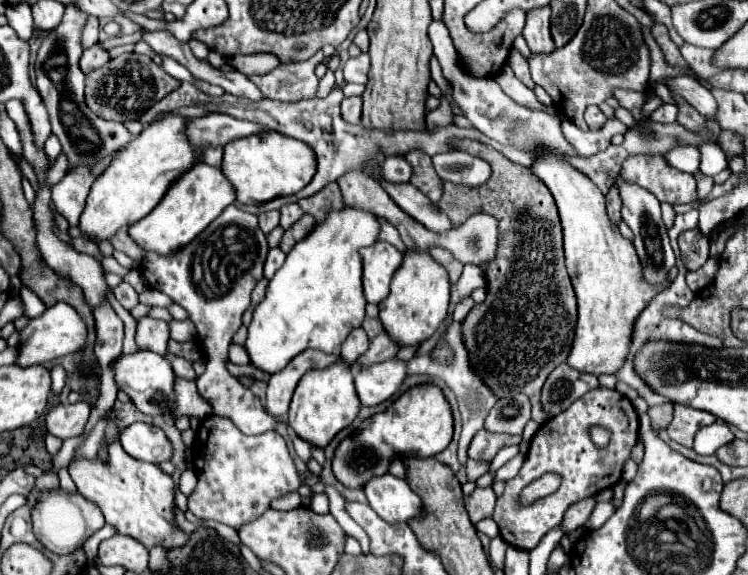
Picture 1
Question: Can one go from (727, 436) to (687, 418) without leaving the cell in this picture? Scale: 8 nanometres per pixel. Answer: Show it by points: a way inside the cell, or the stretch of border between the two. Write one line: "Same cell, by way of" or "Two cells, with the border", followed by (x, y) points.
Two cells, with the border (693, 448), (694, 438), (697, 434), (697, 431), (699, 431), (701, 427), (706, 427), (707, 425), (712, 425), (714, 422), (716, 422)

